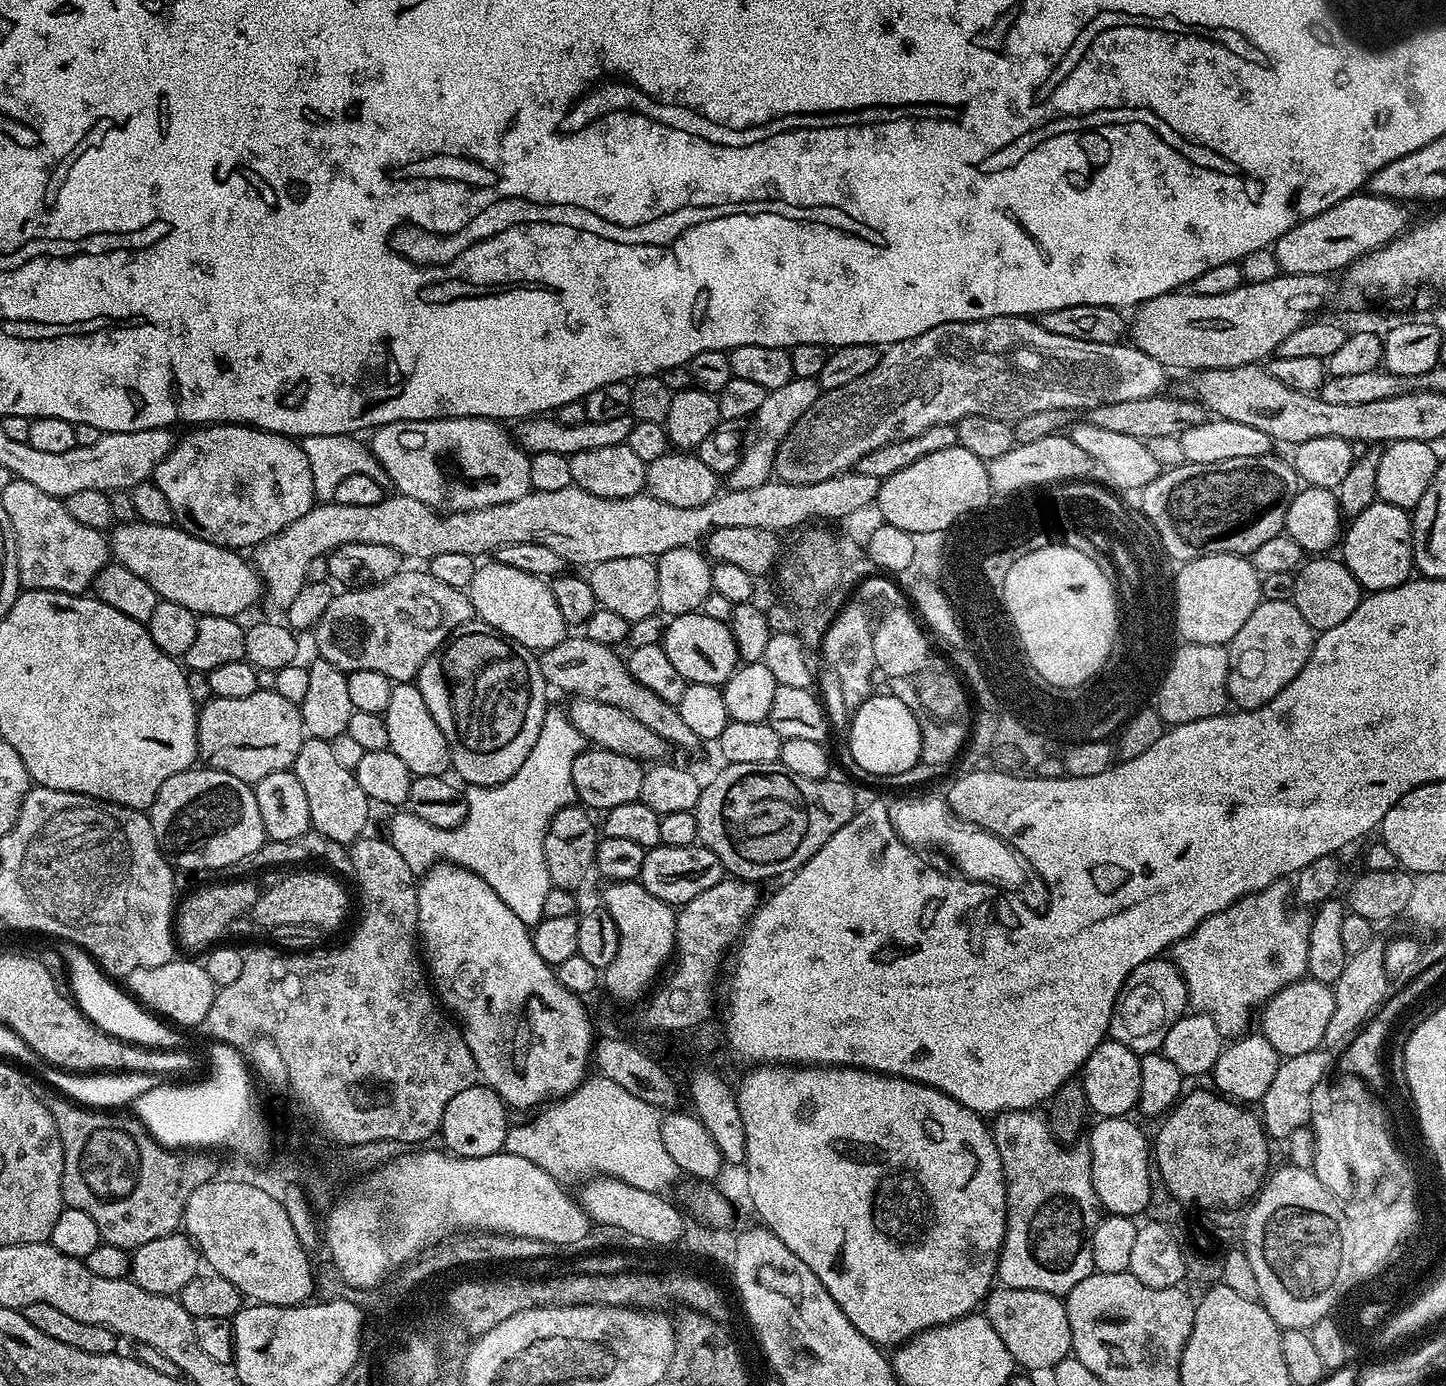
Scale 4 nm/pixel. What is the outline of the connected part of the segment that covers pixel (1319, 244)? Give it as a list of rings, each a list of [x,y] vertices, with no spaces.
[[[1357,194],[1347,196],[1342,202],[1330,206],[1330,210],[1322,210],[1314,218],[1306,218],[1302,223],[1296,224],[1282,238],[1278,238],[1274,245],[1276,261],[1281,273],[1289,276],[1328,276],[1339,270],[1347,269],[1348,265],[1362,258],[1368,252],[1378,250],[1386,246],[1391,240],[1397,240],[1409,231],[1410,219],[1403,203],[1391,200],[1385,196],[1374,196],[1371,194]]]

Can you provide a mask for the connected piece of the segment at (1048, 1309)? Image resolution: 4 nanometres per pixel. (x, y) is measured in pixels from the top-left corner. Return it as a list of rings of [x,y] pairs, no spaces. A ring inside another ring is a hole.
[[[996,1286],[989,1291],[982,1312],[1021,1369],[1050,1370],[1071,1353],[1070,1320],[1059,1296],[1042,1290]]]

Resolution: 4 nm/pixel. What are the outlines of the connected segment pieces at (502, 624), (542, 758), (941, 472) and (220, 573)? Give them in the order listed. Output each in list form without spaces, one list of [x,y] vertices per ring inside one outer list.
[[[481,563],[466,591],[472,602],[473,613],[514,644],[543,650],[558,646],[558,642],[569,635],[570,626],[562,618],[558,602],[554,602],[551,587],[541,577],[514,570],[514,566]]]
[[[549,707],[542,722],[542,730],[538,730],[538,742],[534,742],[530,758],[526,758],[526,762],[518,766],[518,774],[493,788],[467,789],[468,812],[458,827],[435,828],[430,826],[430,822],[422,822],[422,818],[418,818],[413,812],[396,810],[388,824],[386,839],[394,846],[394,850],[398,850],[398,854],[402,854],[406,866],[410,866],[413,874],[427,872],[438,861],[468,868],[481,876],[486,886],[490,886],[490,890],[494,890],[494,894],[498,894],[498,898],[502,898],[502,902],[506,902],[506,906],[510,906],[510,910],[514,910],[514,914],[518,914],[524,924],[535,926],[542,919],[546,894],[553,888],[544,857],[544,835],[548,832],[554,814],[576,800],[576,791],[572,785],[572,763],[585,748],[585,738],[578,734],[578,730],[574,730],[567,711],[563,707]]]
[[[957,446],[926,454],[926,458],[918,458],[918,462],[910,462],[910,466],[885,476],[880,481],[874,508],[880,511],[879,519],[883,523],[898,526],[898,530],[921,534],[950,527],[959,516],[982,507],[988,496],[987,463],[970,454],[970,450]]]
[[[137,519],[130,524],[117,523],[110,532],[110,552],[115,563],[126,566],[126,570],[138,574],[138,578],[146,578],[159,599],[178,602],[178,606],[186,606],[186,610],[197,614],[240,618],[247,608],[262,600],[260,575],[245,557],[245,561],[240,557],[243,555],[239,551],[191,536],[179,526],[154,526]]]

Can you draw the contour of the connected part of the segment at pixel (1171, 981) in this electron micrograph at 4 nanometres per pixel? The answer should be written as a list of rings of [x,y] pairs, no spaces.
[[[1171,959],[1147,960],[1126,978],[1116,999],[1108,1030],[1111,1039],[1122,1042],[1122,1046],[1132,1052],[1154,1052],[1163,1049],[1168,1025],[1178,1022],[1189,1008],[1186,982]]]

